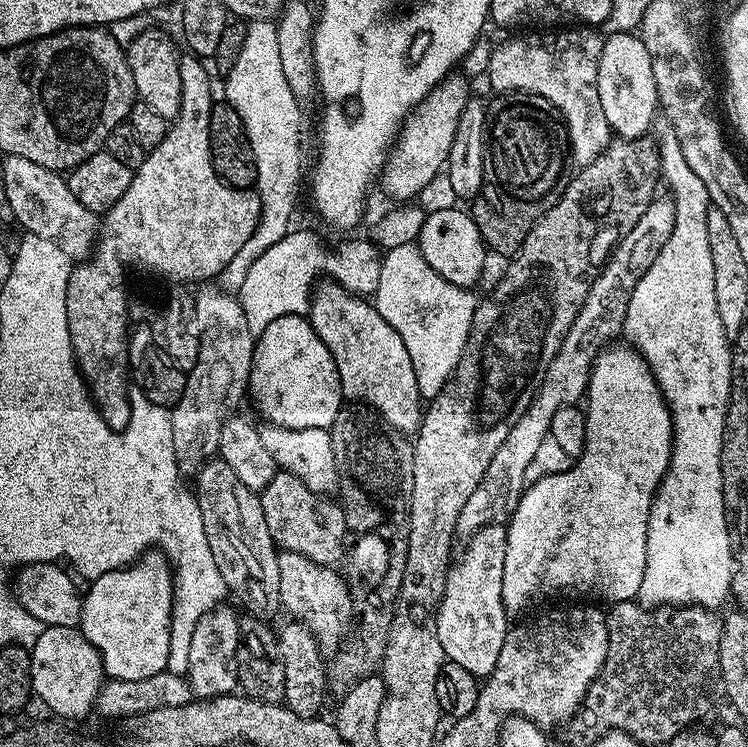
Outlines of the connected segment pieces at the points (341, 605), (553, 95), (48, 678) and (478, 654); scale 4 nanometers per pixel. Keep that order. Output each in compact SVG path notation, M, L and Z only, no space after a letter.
M280 550L277 551L276 557L278 558L278 590L280 591L280 603L283 611L285 613L288 611L292 615L289 617L303 622L316 635L316 641L320 643L321 649L325 653L335 653L341 647L342 638L349 635L350 625L354 620L352 596L348 593L347 580L335 567L314 562L310 558L306 558L306 554Z
M588 26L579 30L581 32L532 30L529 36L509 35L512 36L509 40L493 47L486 81L496 92L529 92L532 96L545 96L560 111L568 127L573 158L577 165L585 166L594 163L608 149L614 133L606 122L602 102L598 102L598 61L605 37Z
M47 625L35 640L35 646L30 649L30 654L33 695L38 700L40 698L52 713L66 720L78 720L93 711L106 673L97 648L84 636L79 627Z
M488 548L488 556L484 556L484 560L480 560L480 564L476 564L476 560L468 560L468 564L464 564L464 568L453 567L449 571L452 584L472 584L472 588L476 588L476 592L472 592L472 596L464 596L464 592L444 592L440 609L436 611L438 642L442 642L445 657L451 663L462 666L462 670L470 670L470 674L474 674L478 678L491 676L498 662L498 653L502 650L500 643L506 638L510 627L510 621L508 621L510 614L504 608L502 600L500 556L496 556L496 552L500 552L500 548Z

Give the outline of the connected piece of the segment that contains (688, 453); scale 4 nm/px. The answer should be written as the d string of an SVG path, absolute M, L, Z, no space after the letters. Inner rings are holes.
M657 148L660 158L660 175L663 183L668 183L674 199L675 206L675 226L670 234L670 238L662 250L659 251L658 258L646 270L640 281L636 283L631 298L628 300L628 309L624 319L623 335L627 343L639 352L642 359L648 363L648 368L654 374L658 386L664 391L664 400L668 403L668 409L672 412L672 461L662 478L660 488L656 492L656 497L650 510L650 522L646 530L646 574L642 574L642 586L640 587L639 603L643 607L651 610L661 606L699 606L709 610L719 609L719 604L724 599L728 600L731 593L732 558L730 546L730 534L727 532L726 514L723 510L722 502L722 471L719 455L722 449L723 423L726 422L726 412L728 399L731 398L731 358L732 345L726 338L726 330L722 330L722 318L718 318L718 306L714 295L714 262L711 261L710 242L707 237L708 212L711 208L711 200L706 191L706 186L702 183L702 178L691 170L683 157L682 150L668 148Z

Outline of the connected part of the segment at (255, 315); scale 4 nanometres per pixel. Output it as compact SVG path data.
M289 231L270 250L263 252L250 266L238 293L242 314L246 314L246 326L250 326L253 338L260 336L270 322L283 316L304 316L312 303L314 285L320 271L328 264L324 248L308 232Z

